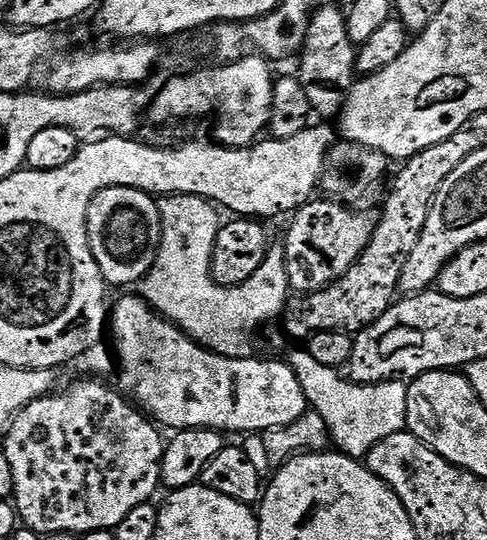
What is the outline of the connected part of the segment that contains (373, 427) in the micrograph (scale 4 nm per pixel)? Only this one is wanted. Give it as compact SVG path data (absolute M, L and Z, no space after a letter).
M308 351L294 354L290 364L309 406L324 419L333 446L348 457L361 460L382 439L407 428L408 385L403 380L368 385L354 383L343 374L338 375L335 368L322 364Z

